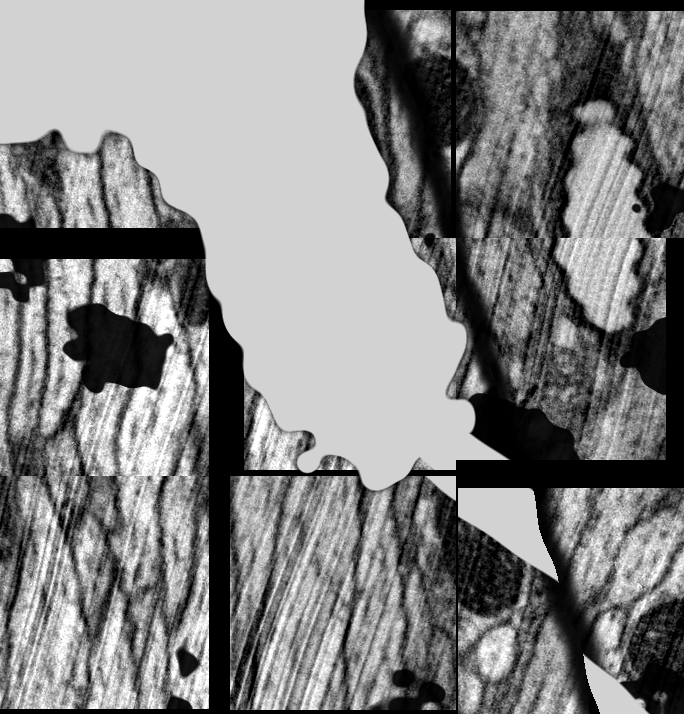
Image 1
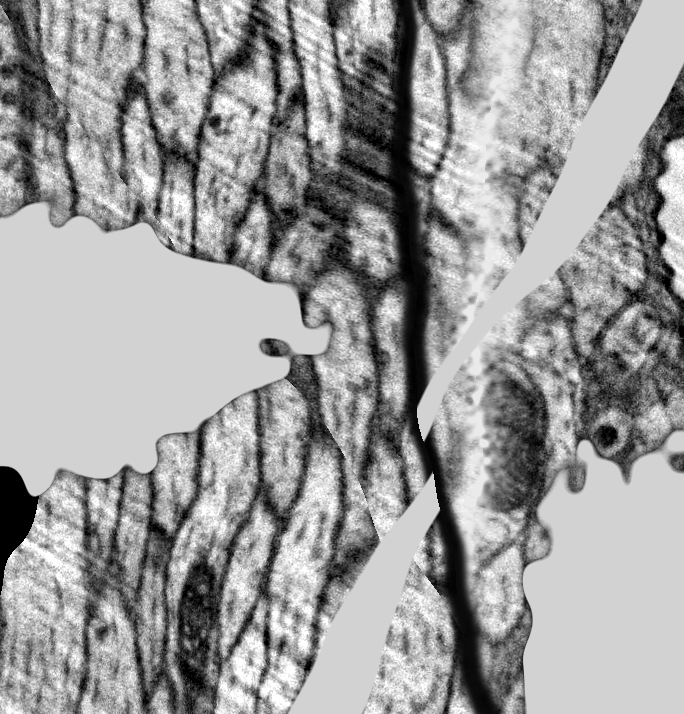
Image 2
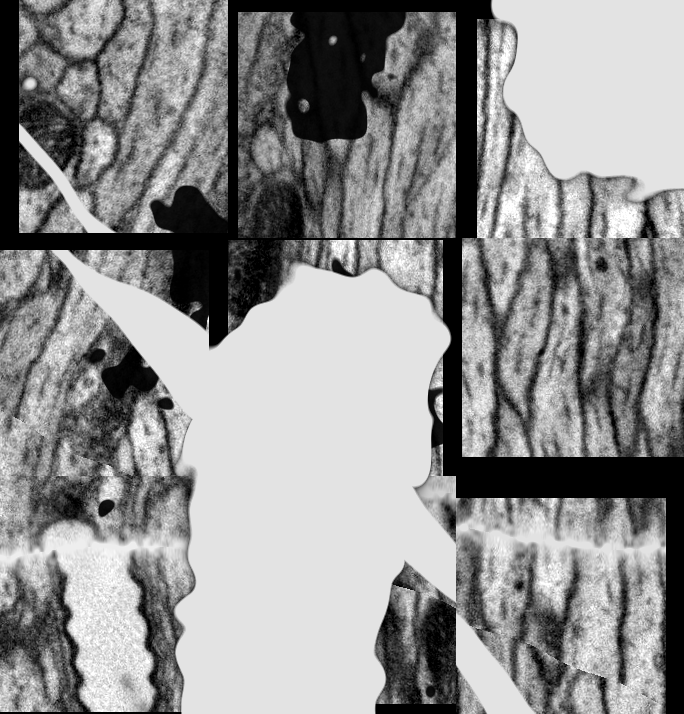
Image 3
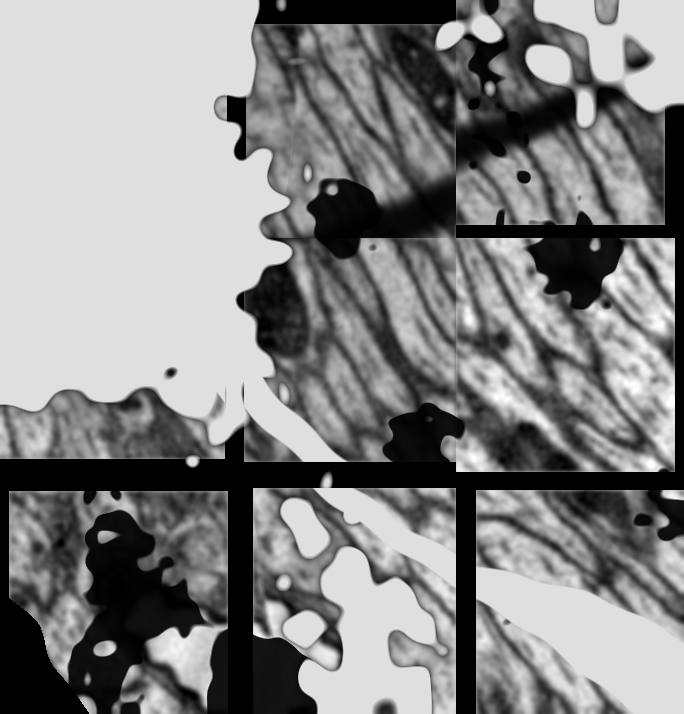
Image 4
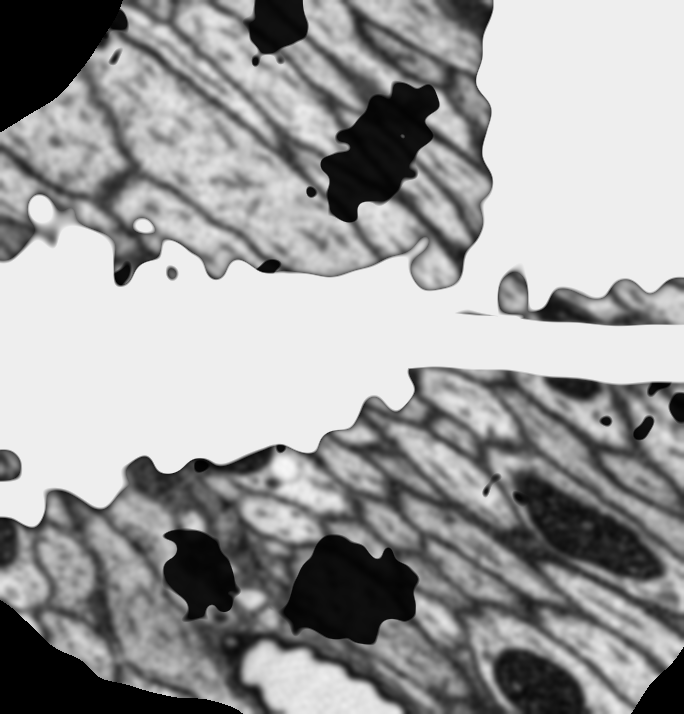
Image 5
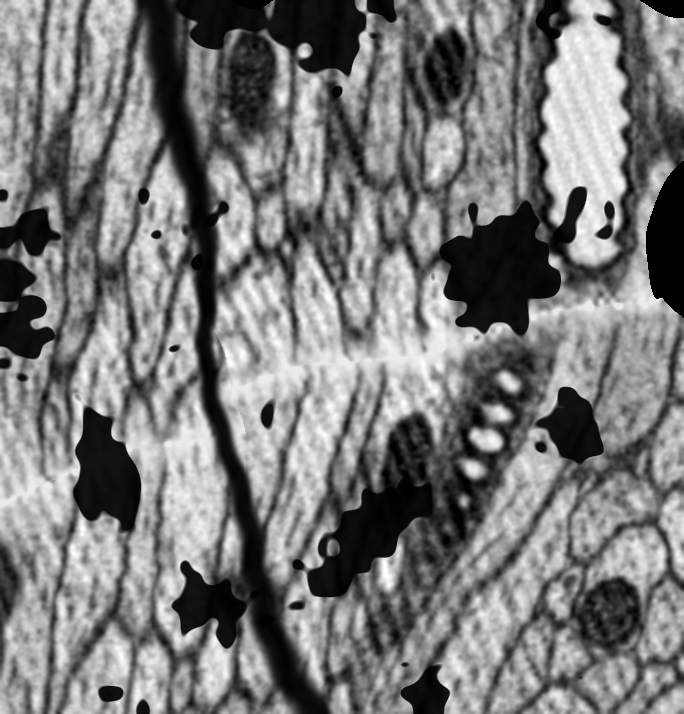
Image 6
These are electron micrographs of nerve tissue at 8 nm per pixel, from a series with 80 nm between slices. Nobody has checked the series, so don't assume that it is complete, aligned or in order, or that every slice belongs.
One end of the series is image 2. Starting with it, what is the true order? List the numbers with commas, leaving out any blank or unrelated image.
2, 4, 1, 5, 3, 6

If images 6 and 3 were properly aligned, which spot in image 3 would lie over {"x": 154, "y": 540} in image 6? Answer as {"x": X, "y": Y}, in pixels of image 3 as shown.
{"x": 570, "y": 204}

